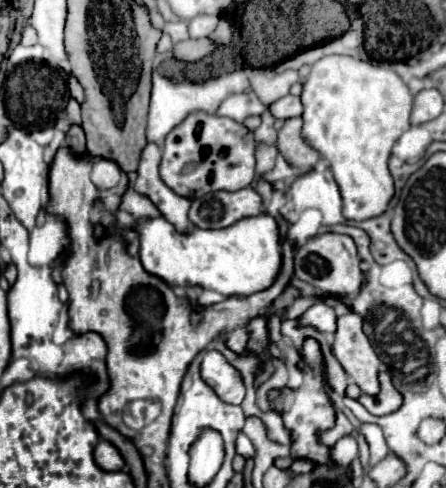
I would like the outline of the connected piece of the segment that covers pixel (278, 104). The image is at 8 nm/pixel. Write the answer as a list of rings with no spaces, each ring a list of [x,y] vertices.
[[[284,95],[284,97],[280,97],[278,101],[270,103],[268,109],[270,109],[270,113],[272,113],[276,119],[290,119],[290,117],[300,117],[302,111],[304,111],[304,105],[302,105],[300,97]]]

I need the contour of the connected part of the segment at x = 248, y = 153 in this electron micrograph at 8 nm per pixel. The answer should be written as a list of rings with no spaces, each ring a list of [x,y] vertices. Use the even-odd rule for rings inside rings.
[[[192,113],[166,137],[160,177],[174,193],[186,199],[196,199],[210,191],[244,189],[254,181],[254,135],[228,117]]]

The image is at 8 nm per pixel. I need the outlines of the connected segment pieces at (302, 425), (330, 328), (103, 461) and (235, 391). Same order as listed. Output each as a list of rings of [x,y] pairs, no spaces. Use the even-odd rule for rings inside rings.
[[[312,337],[304,339],[302,345],[302,375],[304,383],[300,389],[284,389],[284,391],[270,391],[270,403],[274,405],[274,411],[278,411],[284,419],[284,427],[290,431],[292,447],[290,455],[292,459],[308,459],[314,465],[330,465],[330,447],[322,445],[318,441],[322,431],[328,431],[334,427],[336,411],[332,405],[332,399],[326,393],[326,377],[322,369],[322,351],[320,343]]]
[[[316,303],[300,317],[300,325],[314,325],[322,333],[334,333],[336,331],[336,313],[330,305]]]
[[[100,441],[94,449],[94,461],[98,463],[98,467],[102,467],[104,471],[120,471],[124,467],[124,459],[118,453],[118,449],[108,443],[108,441]]]
[[[206,351],[200,365],[202,379],[216,391],[224,403],[240,405],[244,399],[244,383],[236,367],[232,367],[222,353]]]

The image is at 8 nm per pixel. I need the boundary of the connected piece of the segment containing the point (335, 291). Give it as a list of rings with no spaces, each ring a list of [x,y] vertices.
[[[326,233],[310,239],[306,245],[296,249],[294,255],[294,275],[312,287],[320,289],[322,293],[332,295],[352,295],[358,293],[364,283],[364,273],[360,269],[360,257],[352,237]]]

